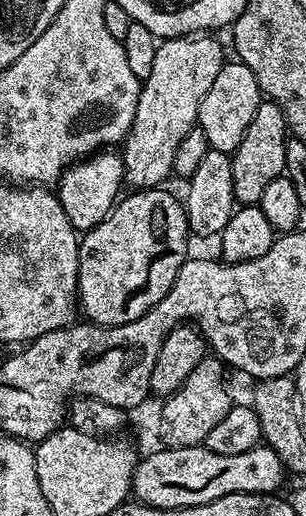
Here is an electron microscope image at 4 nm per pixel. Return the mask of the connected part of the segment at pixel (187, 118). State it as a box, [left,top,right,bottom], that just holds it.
[122,33,226,189]

